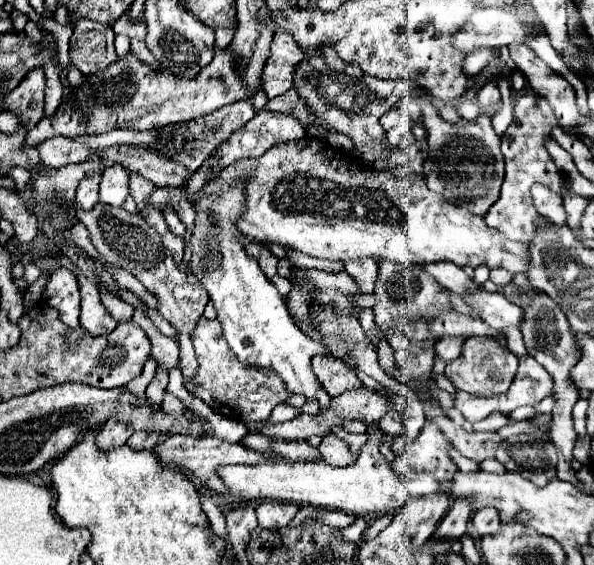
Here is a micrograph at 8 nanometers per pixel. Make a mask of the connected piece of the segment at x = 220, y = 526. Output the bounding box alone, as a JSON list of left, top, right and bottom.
[199,490,228,540]

